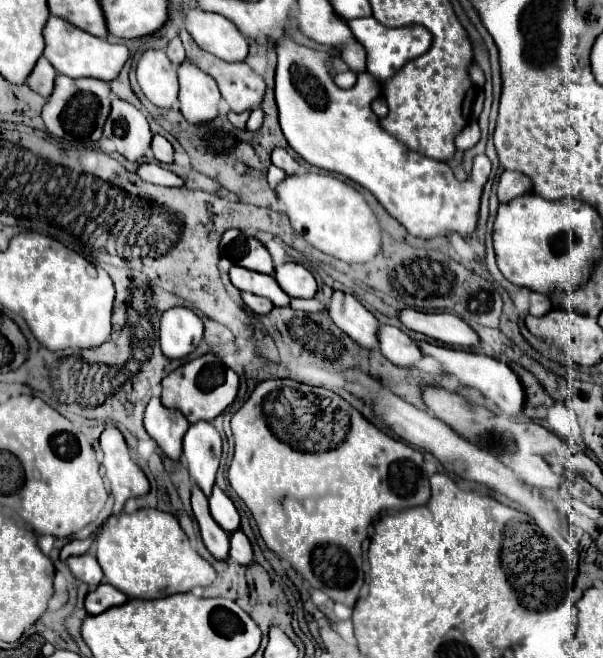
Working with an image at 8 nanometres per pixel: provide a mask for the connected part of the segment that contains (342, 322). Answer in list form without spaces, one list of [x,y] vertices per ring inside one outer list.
[[[334,291],[328,301],[328,315],[358,345],[368,347],[368,349],[376,347],[378,321],[354,295]]]

